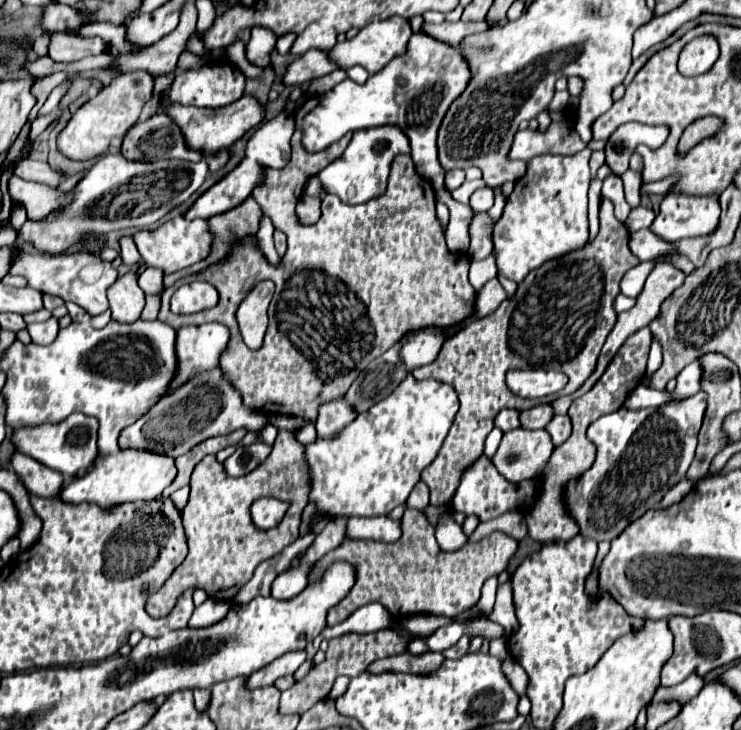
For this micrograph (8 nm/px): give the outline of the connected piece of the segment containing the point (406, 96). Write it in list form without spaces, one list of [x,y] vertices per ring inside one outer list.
[[[414,33],[408,43],[408,53],[396,57],[386,69],[370,75],[364,85],[354,83],[352,79],[342,81],[328,93],[320,97],[306,97],[306,101],[296,109],[294,121],[296,131],[302,133],[302,145],[308,153],[324,151],[328,145],[338,141],[348,131],[378,127],[378,125],[400,125],[404,133],[408,133],[412,159],[420,175],[435,189],[436,201],[444,203],[450,209],[450,223],[446,229],[446,243],[452,253],[466,253],[470,245],[468,237],[468,221],[474,211],[488,211],[494,205],[494,191],[484,187],[472,193],[470,205],[458,203],[452,199],[450,191],[444,185],[445,170],[436,153],[436,133],[448,105],[464,91],[468,85],[470,69],[464,57],[444,41],[428,37],[426,33]]]

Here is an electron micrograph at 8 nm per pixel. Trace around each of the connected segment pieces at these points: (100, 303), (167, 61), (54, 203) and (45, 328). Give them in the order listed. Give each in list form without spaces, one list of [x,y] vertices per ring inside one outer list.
[[[16,249],[14,253],[16,253],[16,257],[10,265],[10,273],[26,277],[30,287],[34,287],[42,293],[58,295],[64,301],[74,301],[76,305],[80,305],[82,309],[86,309],[92,315],[98,315],[108,309],[106,291],[116,281],[118,273],[110,263],[102,261],[98,255],[94,255],[94,253],[62,253],[56,257],[48,257],[48,255],[40,255],[40,253],[28,253],[24,249]]]
[[[188,1],[180,15],[178,27],[170,35],[162,37],[158,43],[146,47],[144,51],[136,55],[128,55],[128,57],[120,55],[116,69],[118,71],[138,71],[140,69],[140,71],[152,73],[152,77],[168,75],[176,71],[178,55],[184,51],[186,41],[192,35],[192,31],[196,31],[196,7],[192,1]]]
[[[12,177],[12,199],[20,199],[26,205],[28,217],[40,219],[46,217],[52,209],[60,209],[70,201],[70,193],[60,193],[44,183],[24,181],[20,177]]]
[[[50,317],[48,321],[44,323],[34,323],[34,325],[28,325],[28,331],[30,331],[30,337],[34,343],[38,345],[48,345],[56,339],[58,335],[58,319],[56,317]]]

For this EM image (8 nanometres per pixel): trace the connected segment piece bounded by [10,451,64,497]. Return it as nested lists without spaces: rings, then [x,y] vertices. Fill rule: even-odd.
[[[18,451],[12,455],[10,465],[30,495],[58,497],[58,491],[64,481],[62,473],[52,471],[46,465],[40,465],[38,461],[32,461],[32,457]]]

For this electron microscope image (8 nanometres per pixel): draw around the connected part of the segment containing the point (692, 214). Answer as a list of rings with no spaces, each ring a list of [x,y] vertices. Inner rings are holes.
[[[666,195],[650,231],[664,241],[678,241],[682,237],[710,233],[718,225],[718,217],[718,197]]]

